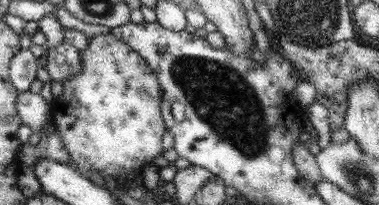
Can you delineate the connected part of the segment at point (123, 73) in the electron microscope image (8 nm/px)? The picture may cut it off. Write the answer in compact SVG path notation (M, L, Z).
M110 33L107 35L95 35L95 37L89 37L89 45L87 45L87 49L81 50L81 73L77 73L77 75L73 75L73 77L67 77L65 81L63 81L64 91L59 95L59 97L52 100L53 106L52 110L56 114L52 119L52 123L54 123L55 129L58 131L60 135L62 144L65 146L65 149L68 151L68 154L71 155L70 160L75 164L75 169L79 171L82 175L89 176L91 178L98 179L99 175L103 173L103 175L109 175L114 180L117 181L119 178L119 174L121 172L143 172L143 166L145 164L156 164L158 161L163 161L162 153L163 149L163 136L166 132L166 125L163 117L161 117L161 103L162 103L162 95L161 89L159 89L160 84L157 80L157 77L153 74L153 71L149 69L149 65L145 63L145 59L141 59L135 51L129 49L121 39L117 39L117 37L113 37Z

